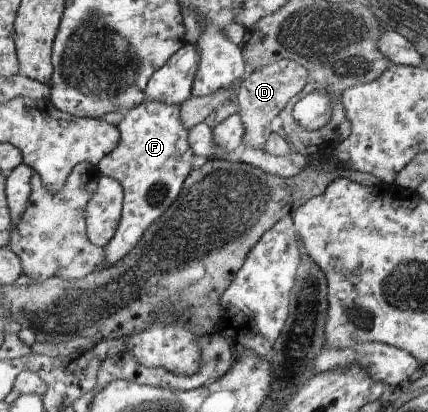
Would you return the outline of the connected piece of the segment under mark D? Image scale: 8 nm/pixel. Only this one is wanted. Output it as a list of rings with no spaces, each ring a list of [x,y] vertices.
[[[282,59],[260,70],[250,71],[236,90],[238,114],[245,124],[244,145],[250,149],[264,149],[269,141],[272,120],[286,108],[294,98],[300,97],[309,81],[309,70],[299,62]]]

